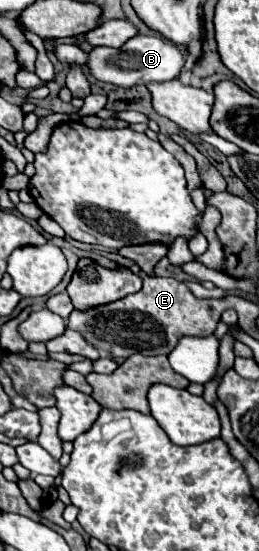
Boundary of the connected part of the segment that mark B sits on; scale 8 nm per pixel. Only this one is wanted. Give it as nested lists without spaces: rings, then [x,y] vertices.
[[[133,36],[127,40],[121,48],[109,48],[109,46],[95,46],[89,52],[87,68],[99,82],[109,82],[121,88],[133,88],[137,84],[149,84],[149,82],[167,82],[173,80],[183,66],[183,54],[179,48],[157,36]]]

